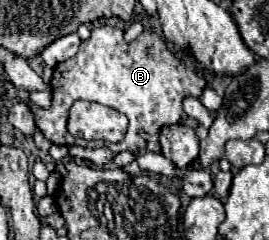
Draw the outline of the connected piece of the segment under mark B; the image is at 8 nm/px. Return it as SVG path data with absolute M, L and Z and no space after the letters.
M93 27L89 41L83 41L77 55L59 63L53 71L51 89L53 103L49 109L41 111L31 101L25 101L33 115L37 127L43 135L55 145L81 145L81 147L101 147L105 141L85 141L77 139L67 131L69 109L75 99L97 101L129 117L129 133L119 143L107 143L113 153L133 151L139 153L145 149L145 135L155 135L163 125L181 123L187 115L181 107L181 101L191 95L199 97L205 87L205 79L197 77L193 69L187 69L173 53L167 51L167 43L155 35L155 31L143 31L137 41L125 43L123 31L117 27Z

